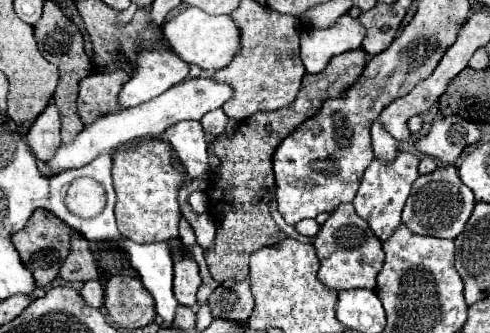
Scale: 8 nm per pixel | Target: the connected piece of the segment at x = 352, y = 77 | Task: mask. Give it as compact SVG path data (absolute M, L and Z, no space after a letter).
M353 49L349 53L333 57L323 73L305 73L301 91L289 107L269 113L255 113L239 123L239 131L231 139L219 137L211 145L213 153L221 157L221 167L217 177L209 181L207 189L209 213L217 223L217 239L215 245L205 251L205 259L217 283L223 283L227 279L243 279L249 273L249 255L255 249L265 247L269 243L269 235L279 229L269 213L269 201L275 193L273 153L277 145L305 119L313 117L321 109L325 99L341 97L341 93L345 93L351 83L361 77L365 63L367 53L363 49Z

